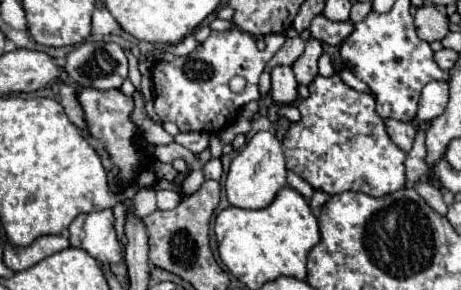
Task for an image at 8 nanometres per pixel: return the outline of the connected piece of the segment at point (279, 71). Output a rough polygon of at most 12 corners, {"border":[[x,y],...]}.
{"border":[[290,66],[272,70],[274,104],[294,104],[298,82]]}

